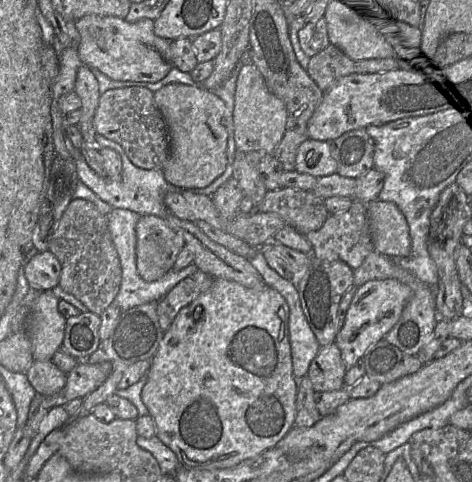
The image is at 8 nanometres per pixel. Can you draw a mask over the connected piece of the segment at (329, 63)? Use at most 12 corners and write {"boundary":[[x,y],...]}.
{"boundary":[[329,45],[308,75],[323,91],[350,74],[398,70],[393,58],[350,59]]}

